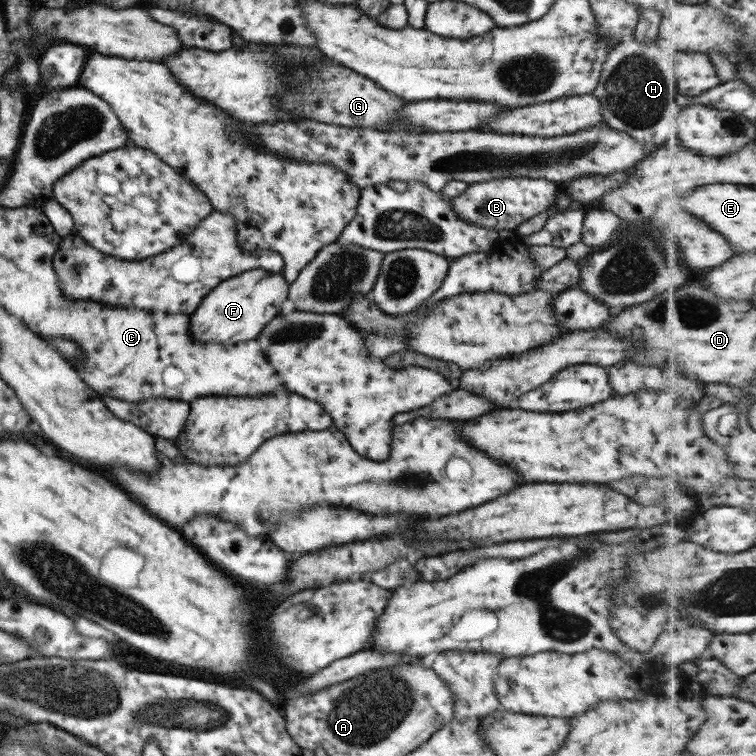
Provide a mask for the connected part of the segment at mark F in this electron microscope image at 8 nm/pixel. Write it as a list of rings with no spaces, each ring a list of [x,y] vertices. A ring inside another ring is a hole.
[[[261,269],[245,271],[215,285],[188,315],[189,332],[197,342],[211,342],[221,346],[233,346],[238,342],[253,340],[280,308],[286,299],[288,282],[281,273]]]

